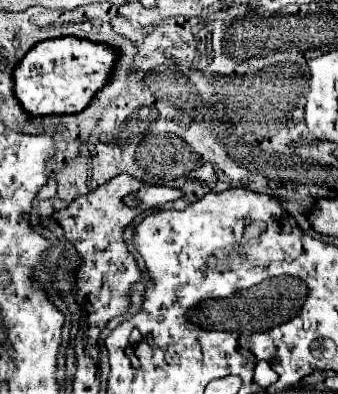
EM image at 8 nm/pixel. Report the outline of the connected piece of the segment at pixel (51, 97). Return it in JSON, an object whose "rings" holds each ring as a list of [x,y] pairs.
{"rings":[[[62,37],[62,39],[48,39],[32,47],[24,61],[14,69],[14,93],[20,105],[30,115],[66,115],[66,113],[80,113],[84,111],[96,93],[110,83],[110,75],[116,67],[118,51],[106,43],[92,43],[88,39],[78,37]]]}

